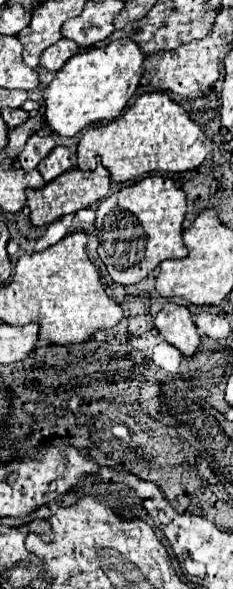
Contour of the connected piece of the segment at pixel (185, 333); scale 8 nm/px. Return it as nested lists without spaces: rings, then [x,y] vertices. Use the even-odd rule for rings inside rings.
[[[166,303],[164,309],[156,315],[156,329],[166,343],[174,345],[184,357],[196,353],[200,345],[198,327],[192,321],[190,311],[184,305]]]

